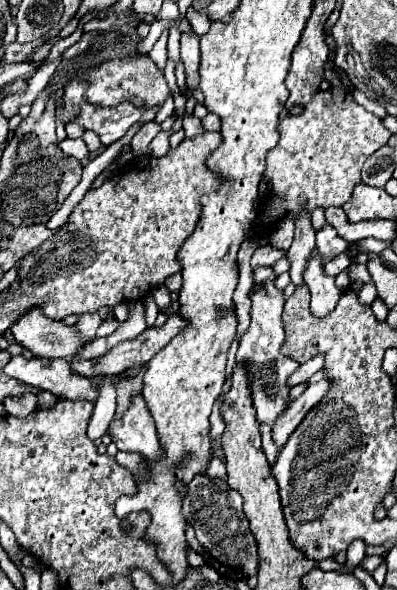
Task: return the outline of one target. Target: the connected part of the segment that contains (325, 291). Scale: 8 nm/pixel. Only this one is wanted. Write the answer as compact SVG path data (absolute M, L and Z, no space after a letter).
M321 258L307 260L303 280L311 290L311 314L318 318L327 316L337 306L341 290L335 286L335 278L325 274Z

